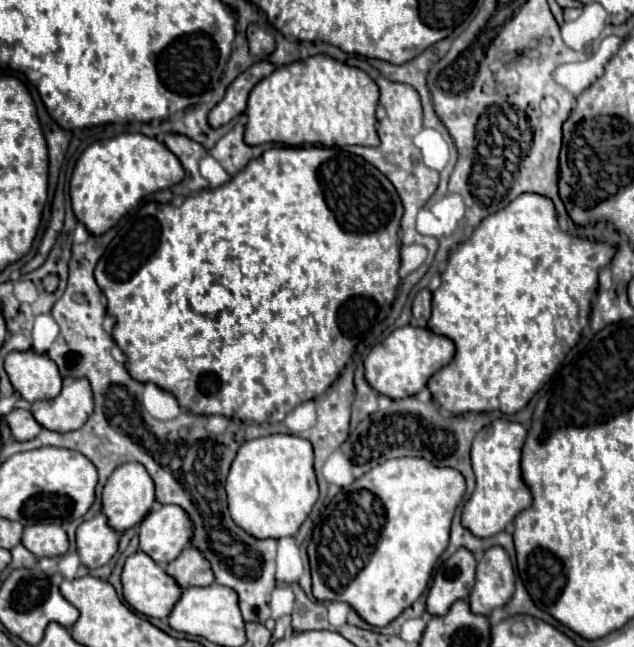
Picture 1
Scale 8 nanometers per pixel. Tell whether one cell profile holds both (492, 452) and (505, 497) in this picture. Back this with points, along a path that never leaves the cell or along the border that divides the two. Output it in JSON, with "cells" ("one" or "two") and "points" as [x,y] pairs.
{"cells":"one","points":[[498,475]]}

